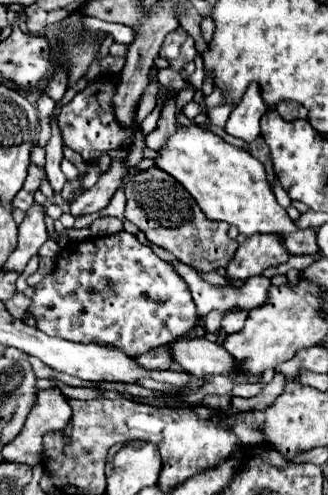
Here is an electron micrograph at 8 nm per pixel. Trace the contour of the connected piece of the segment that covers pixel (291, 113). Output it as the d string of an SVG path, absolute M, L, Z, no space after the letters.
M282 101L282 103L278 103L278 107L276 107L276 111L286 119L286 121L296 121L296 119L304 119L308 113L306 113L306 109L302 107L302 105L298 105L298 103L286 103L286 101Z

